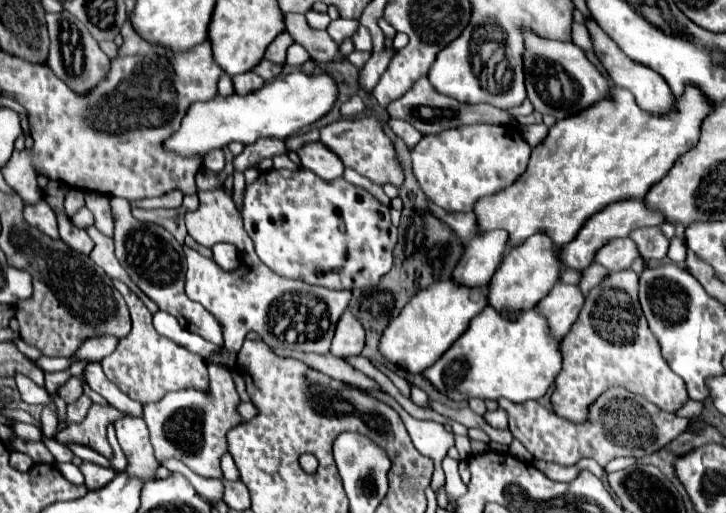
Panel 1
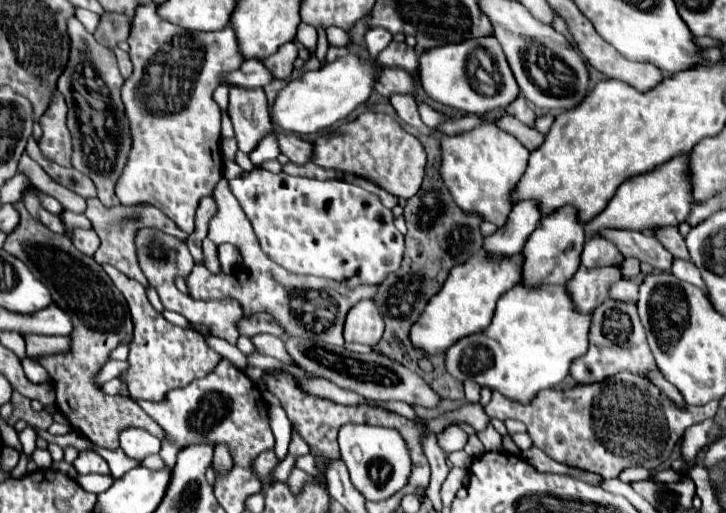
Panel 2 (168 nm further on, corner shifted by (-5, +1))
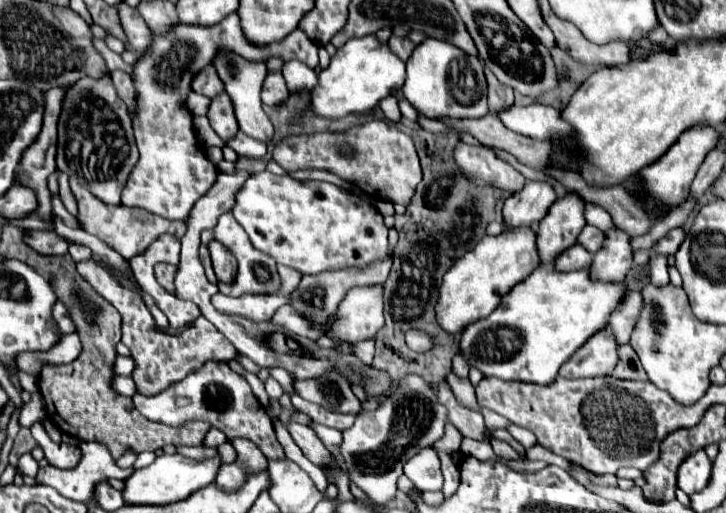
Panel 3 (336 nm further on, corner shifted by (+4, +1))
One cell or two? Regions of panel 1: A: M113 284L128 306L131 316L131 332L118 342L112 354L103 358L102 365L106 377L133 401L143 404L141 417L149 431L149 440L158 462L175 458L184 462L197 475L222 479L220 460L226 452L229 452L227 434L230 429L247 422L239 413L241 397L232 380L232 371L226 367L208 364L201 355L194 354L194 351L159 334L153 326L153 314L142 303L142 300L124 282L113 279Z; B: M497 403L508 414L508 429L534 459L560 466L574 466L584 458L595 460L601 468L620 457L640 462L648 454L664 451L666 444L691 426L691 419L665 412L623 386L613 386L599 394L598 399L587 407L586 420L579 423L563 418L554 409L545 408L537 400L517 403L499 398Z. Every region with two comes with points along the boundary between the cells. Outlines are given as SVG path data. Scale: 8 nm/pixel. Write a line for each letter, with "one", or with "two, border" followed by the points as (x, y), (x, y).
A: two, border (208, 364), (206, 390), (171, 390), (157, 401), (143, 405)
B: one

